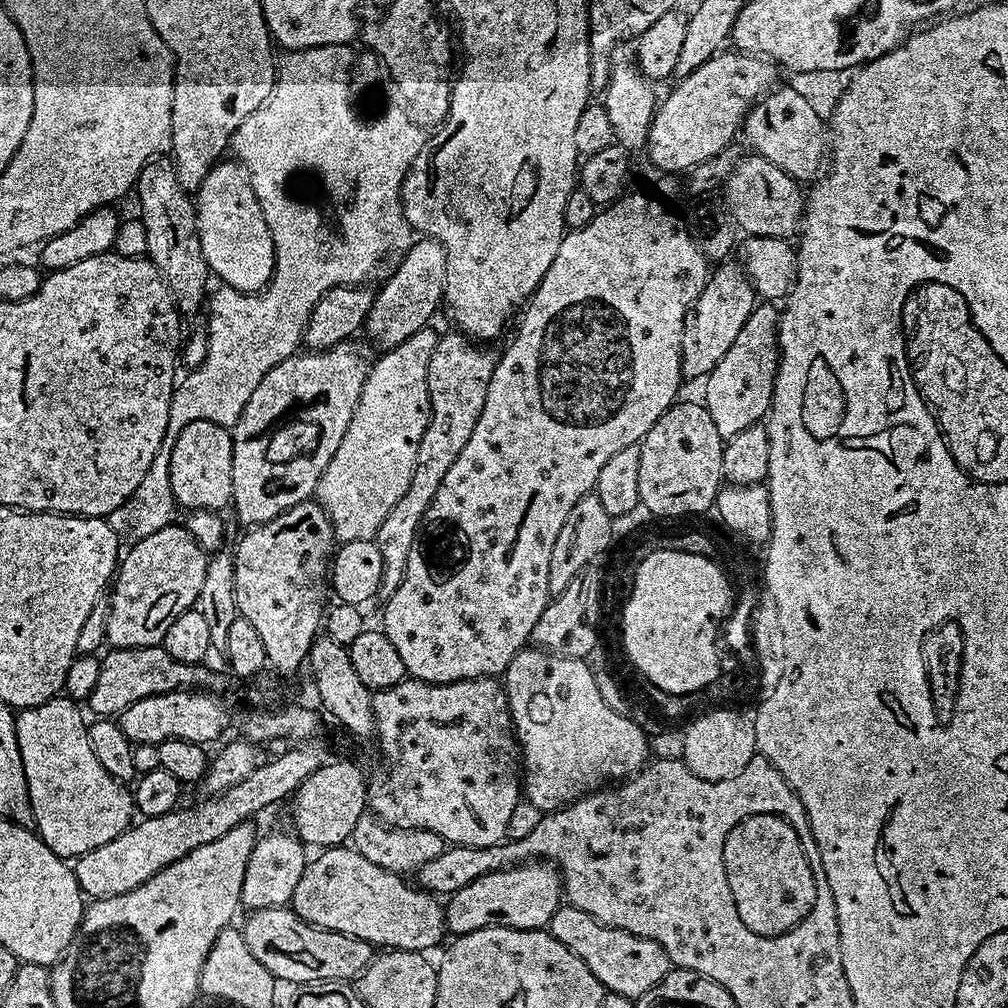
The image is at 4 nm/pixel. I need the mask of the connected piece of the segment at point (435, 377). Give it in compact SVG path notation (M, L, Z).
M457 332L441 335L430 354L430 362L426 366L428 425L422 434L422 442L418 442L412 481L406 494L402 494L390 514L386 514L374 537L378 554L382 556L379 595L384 598L392 596L394 590L398 590L406 574L406 558L410 558L410 546L414 546L416 529L419 528L426 510L432 505L438 486L442 486L446 470L454 466L454 458L462 454L466 442L470 442L470 434L474 434L474 426L486 402L488 383L496 369L498 352L492 348L479 348L468 341L471 339L467 335Z

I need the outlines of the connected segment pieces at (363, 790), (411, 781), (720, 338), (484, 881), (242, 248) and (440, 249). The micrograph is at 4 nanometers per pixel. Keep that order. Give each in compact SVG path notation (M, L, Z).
M348 760L325 762L291 797L292 824L295 835L299 836L305 845L313 844L316 850L340 846L351 837L352 831L360 818L366 812L370 800L370 788L364 781L364 772L356 764Z
M483 676L477 680L459 680L458 682L450 682L449 684L427 684L421 680L406 678L401 684L390 686L384 692L373 692L372 709L374 710L374 718L376 719L376 736L378 737L378 741L380 740L381 746L384 747L384 760L388 763L388 781L386 781L377 792L375 789L374 795L370 800L370 808L384 824L397 828L416 828L422 831L432 831L434 834L440 835L449 845L462 848L485 848L486 846L494 846L495 844L501 843L501 841L507 837L506 822L510 822L510 814L514 811L514 806L522 799L522 753L512 726L512 711L508 705L508 693L505 692L504 685L499 679Z
M720 262L715 265L709 275L702 294L688 309L684 319L684 333L680 343L680 370L685 377L707 377L718 362L722 362L722 354L734 346L734 338L738 338L738 330L746 326L746 318L750 318L752 309L758 303L752 283L744 273L743 263Z
M525 862L519 866L491 872L462 886L447 897L444 926L453 937L465 936L483 928L543 929L548 919L562 904L562 888L551 867L540 862Z
M232 158L221 159L220 163L212 167L210 174L206 174L206 182L202 182L202 186L194 193L194 203L198 234L202 242L202 254L208 263L209 273L215 279L217 276L222 283L229 284L232 287L231 291L236 294L255 294L267 288L268 281L276 271L278 253L262 206L254 194L250 174L244 165Z
M427 238L413 239L412 244L399 257L400 265L392 272L392 277L381 286L373 295L372 305L368 311L368 317L364 320L363 331L368 332L368 336L380 347L380 350L397 348L402 342L406 342L418 330L429 327L432 315L436 312L436 307L444 300L444 287L446 286L446 258L448 251L436 240Z

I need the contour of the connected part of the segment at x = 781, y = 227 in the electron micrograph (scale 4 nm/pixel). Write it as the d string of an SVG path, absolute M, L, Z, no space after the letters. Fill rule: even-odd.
M755 154L749 157L749 160L741 159L724 181L722 194L728 199L727 211L741 233L750 236L795 237L804 219L806 203L805 193L800 193L801 185L790 178L790 174L778 170L778 166L769 160L763 160Z

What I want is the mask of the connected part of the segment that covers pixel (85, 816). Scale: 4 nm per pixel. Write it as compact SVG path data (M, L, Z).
M53 698L45 704L23 709L16 716L18 750L22 754L22 766L28 783L34 828L46 847L61 858L79 858L98 846L106 846L106 842L118 838L118 834L122 834L134 820L133 793L129 789L127 792L124 789L127 787L115 780L104 769L102 762L98 762L88 737L86 719L76 708L79 708L77 701Z

